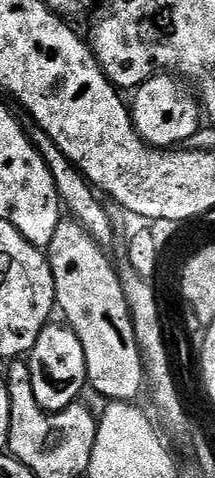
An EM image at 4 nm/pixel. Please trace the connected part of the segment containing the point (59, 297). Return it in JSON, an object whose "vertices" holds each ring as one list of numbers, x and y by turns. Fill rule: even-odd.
{"vertices":[[64,218,59,221,57,226,57,234,53,234,53,242,50,248,46,249,45,255,47,261,51,264,53,270,53,282,55,283,55,303,58,311,63,311,62,319,65,321,67,327,72,328,77,334,77,338,81,338,81,346,85,350,85,366,87,367,87,382,88,385,95,387,105,396,108,402,135,402,140,398,139,395,144,395,145,392,145,377,143,375,143,355,139,349,139,339,133,330,133,318,129,310,129,302,125,298,125,290,121,286,121,278,116,265,111,265,111,260,106,256,108,254,99,244,86,232,85,229,72,218]]}

